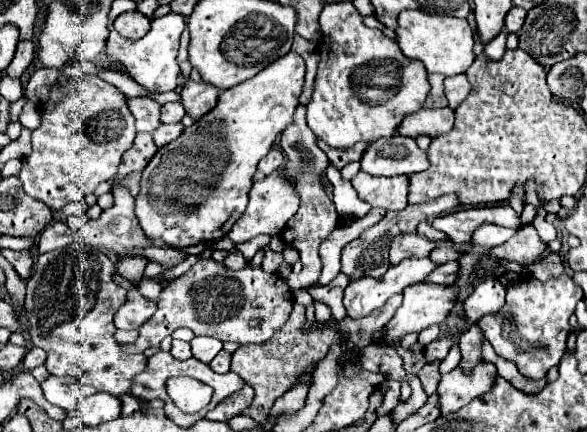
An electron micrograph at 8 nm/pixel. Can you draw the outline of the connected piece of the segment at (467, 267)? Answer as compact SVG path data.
M481 224L473 232L473 238L467 244L467 250L459 256L459 270L455 274L455 282L451 284L453 292L459 294L459 290L463 286L467 286L471 274L475 272L475 264L479 264L481 256L487 254L489 248L493 248L497 244L505 244L519 228L511 229L503 228L503 226L495 226L495 224Z

